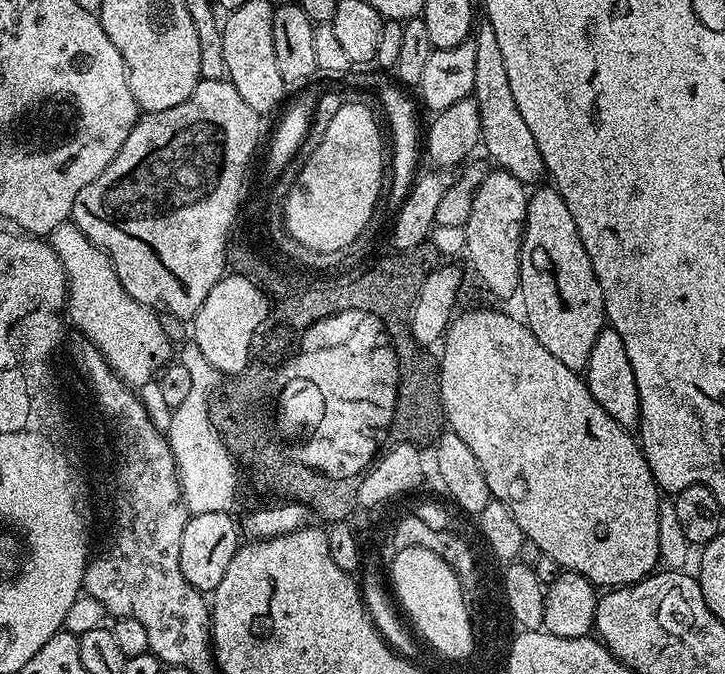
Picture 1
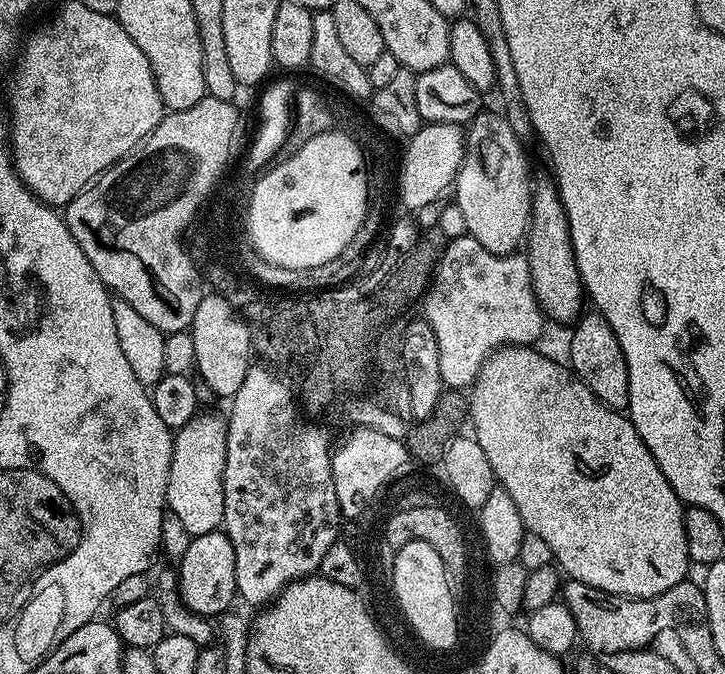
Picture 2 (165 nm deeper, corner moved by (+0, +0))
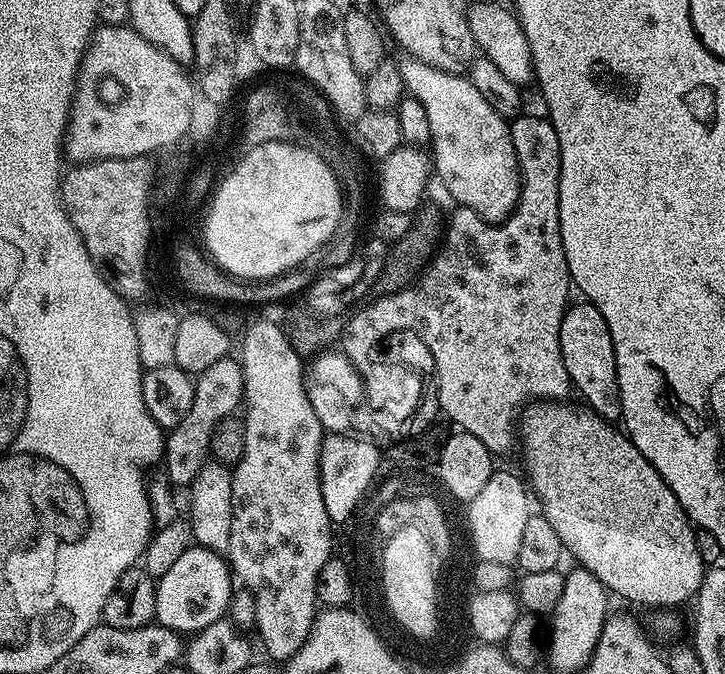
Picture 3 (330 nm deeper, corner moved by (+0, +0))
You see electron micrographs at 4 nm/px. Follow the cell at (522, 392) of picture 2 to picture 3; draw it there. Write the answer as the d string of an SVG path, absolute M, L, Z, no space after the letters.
M533 402L523 409L518 416L518 448L524 451L524 472L527 487L531 495L540 499L539 511L554 526L554 531L558 533L558 538L562 538L565 553L569 557L576 559L575 563L581 568L590 570L598 582L607 586L609 593L621 596L624 600L629 600L632 604L645 604L648 610L659 610L662 608L675 609L676 604L684 604L693 599L702 586L702 578L706 571L700 553L698 552L698 542L696 541L697 529L694 527L688 515L682 510L678 498L674 498L674 490L666 486L662 474L654 470L654 466L634 446L634 442L626 435L613 421L603 420L597 412L593 412L587 406L579 403L568 404L569 402Z

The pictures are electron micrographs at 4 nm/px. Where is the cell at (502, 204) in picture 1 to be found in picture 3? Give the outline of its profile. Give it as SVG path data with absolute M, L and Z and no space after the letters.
M411 58L401 59L399 66L405 93L426 106L435 175L446 182L459 207L474 210L489 224L507 220L520 197L520 167L509 121L478 94L467 75L455 76Z

